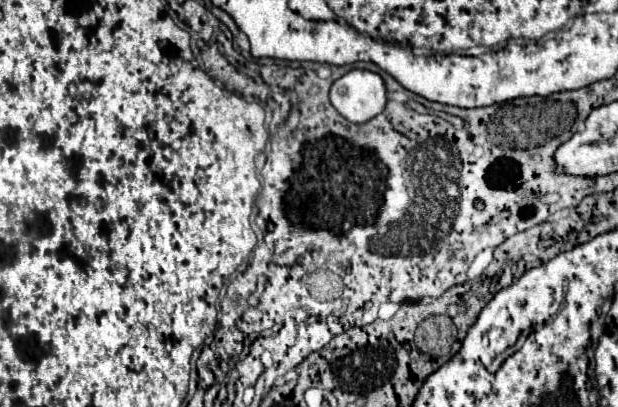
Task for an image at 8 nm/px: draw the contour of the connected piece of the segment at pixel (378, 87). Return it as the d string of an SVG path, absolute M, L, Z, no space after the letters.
M349 70L337 78L329 90L331 104L349 122L361 124L377 116L387 104L387 90L379 74L369 70Z

